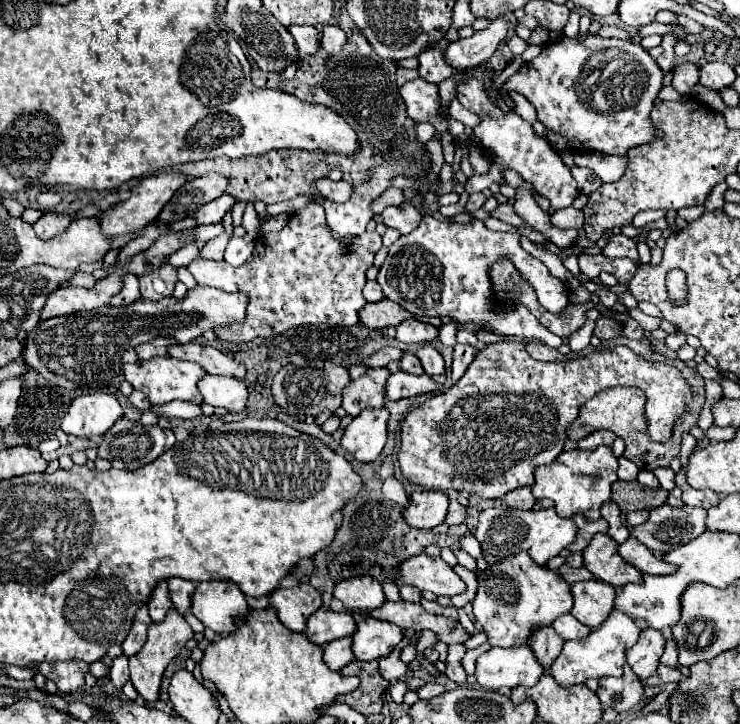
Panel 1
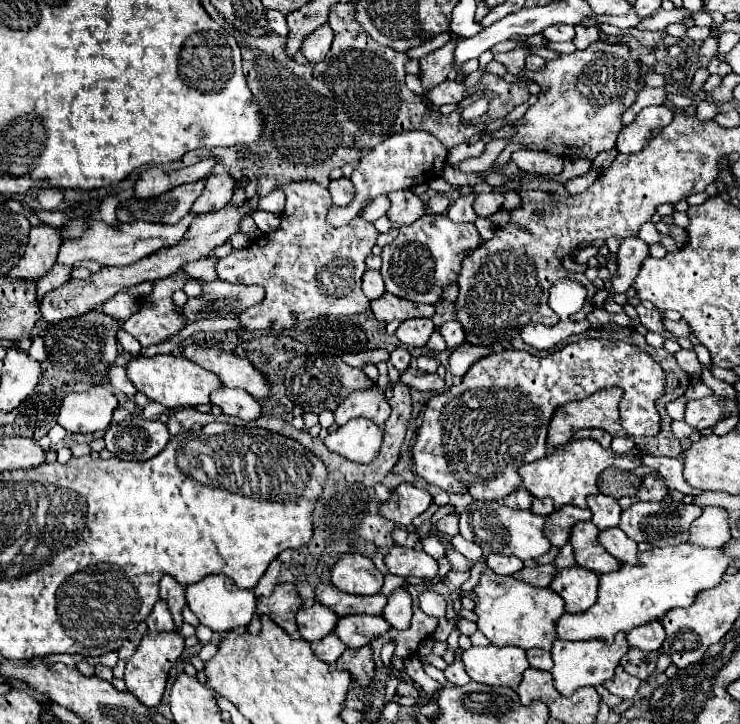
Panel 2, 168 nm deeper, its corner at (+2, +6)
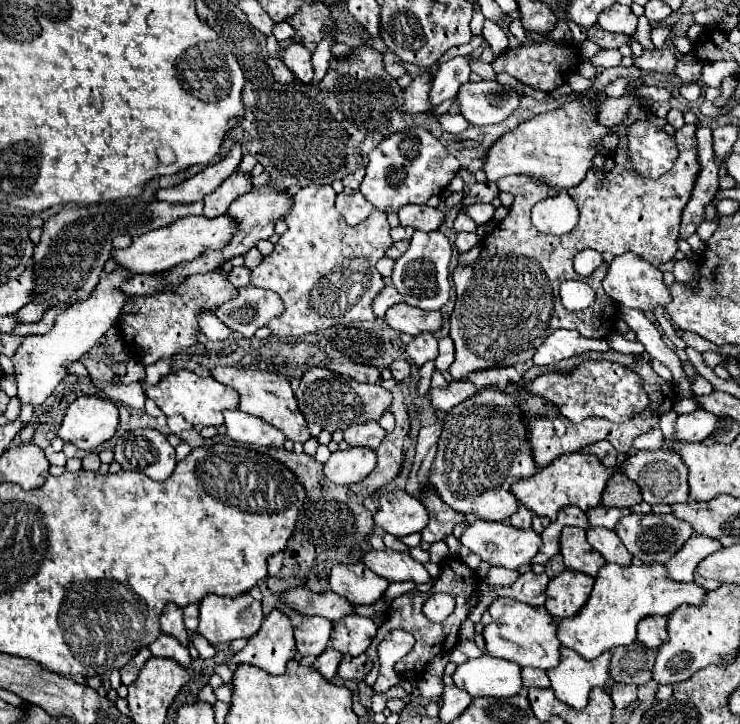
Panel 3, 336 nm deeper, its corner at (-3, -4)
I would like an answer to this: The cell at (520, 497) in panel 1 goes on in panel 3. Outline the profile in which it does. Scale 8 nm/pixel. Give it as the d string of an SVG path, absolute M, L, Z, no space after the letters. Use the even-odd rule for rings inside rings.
M520 506L510 516L510 526L514 526L514 528L530 528L530 524L532 524L532 512L526 506Z

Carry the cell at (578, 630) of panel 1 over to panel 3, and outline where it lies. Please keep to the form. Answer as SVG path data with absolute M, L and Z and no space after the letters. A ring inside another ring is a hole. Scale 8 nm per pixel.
M604 564L596 578L594 590L586 600L582 612L574 618L564 618L558 624L558 640L562 646L576 650L582 658L594 660L606 650L636 642L636 624L650 616L670 616L680 604L702 604L704 588L696 582L672 582L666 578L666 568L660 564L644 564L644 566L616 566Z

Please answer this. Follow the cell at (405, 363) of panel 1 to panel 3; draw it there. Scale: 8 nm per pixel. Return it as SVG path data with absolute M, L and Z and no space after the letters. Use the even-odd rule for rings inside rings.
M394 360L390 364L390 372L392 372L396 382L402 382L402 380L406 380L410 376L410 364L406 360Z

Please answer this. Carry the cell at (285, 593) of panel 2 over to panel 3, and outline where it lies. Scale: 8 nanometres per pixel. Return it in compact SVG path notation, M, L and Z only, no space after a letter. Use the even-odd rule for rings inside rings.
M274 610L264 618L258 634L254 634L230 660L234 664L252 664L270 674L284 674L294 654L294 628L280 610Z

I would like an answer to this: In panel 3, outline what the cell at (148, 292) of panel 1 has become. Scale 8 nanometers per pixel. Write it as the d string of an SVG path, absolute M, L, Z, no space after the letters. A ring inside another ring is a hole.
M246 266L234 268L234 270L230 272L230 282L232 282L236 288L248 286L248 284L250 284L250 268L246 268Z

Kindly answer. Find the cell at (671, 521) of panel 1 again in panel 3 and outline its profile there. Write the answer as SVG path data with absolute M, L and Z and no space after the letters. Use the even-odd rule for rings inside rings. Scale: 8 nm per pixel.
M630 514L630 516L624 516L614 532L618 534L618 538L622 540L622 544L626 546L626 550L642 560L644 564L650 564L650 562L658 562L658 564L664 564L668 562L682 546L684 542L692 536L692 528L686 526L686 522L674 518L672 514Z

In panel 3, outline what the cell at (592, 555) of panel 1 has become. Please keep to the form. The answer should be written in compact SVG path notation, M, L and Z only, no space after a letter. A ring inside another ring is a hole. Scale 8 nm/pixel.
M564 526L560 536L560 554L568 570L586 572L590 576L596 576L598 568L604 564L604 558L588 544L586 532L574 526Z

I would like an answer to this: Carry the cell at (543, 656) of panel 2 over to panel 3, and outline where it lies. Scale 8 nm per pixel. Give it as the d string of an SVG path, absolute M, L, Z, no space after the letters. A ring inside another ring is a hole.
M522 668L522 688L550 688L550 680L544 670Z

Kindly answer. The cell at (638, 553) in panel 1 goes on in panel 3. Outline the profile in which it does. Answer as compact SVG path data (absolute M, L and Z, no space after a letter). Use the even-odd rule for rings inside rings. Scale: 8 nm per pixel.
M588 528L586 538L588 538L590 546L604 556L606 562L614 562L618 566L630 566L632 564L632 556L626 552L620 538L616 534L612 534L612 530Z

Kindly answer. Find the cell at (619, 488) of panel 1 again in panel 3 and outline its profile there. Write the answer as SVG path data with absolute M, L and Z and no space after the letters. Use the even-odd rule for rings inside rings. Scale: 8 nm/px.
M614 474L608 484L606 490L602 494L602 504L604 506L616 506L616 508L630 508L634 504L642 502L642 494L636 482L632 482L630 478L626 478L624 474Z

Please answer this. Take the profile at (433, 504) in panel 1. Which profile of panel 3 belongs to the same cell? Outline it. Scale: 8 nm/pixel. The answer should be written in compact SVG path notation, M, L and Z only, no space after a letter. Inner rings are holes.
M404 490L386 492L378 502L380 506L374 514L374 524L396 538L420 532L428 522L428 512L422 502Z

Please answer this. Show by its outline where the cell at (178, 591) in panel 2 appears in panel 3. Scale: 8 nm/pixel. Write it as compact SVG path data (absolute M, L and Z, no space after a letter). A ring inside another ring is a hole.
M166 604L164 612L160 616L160 624L162 624L164 634L174 636L174 638L178 638L178 642L182 642L182 646L188 646L188 632L182 622L182 610L176 604Z

